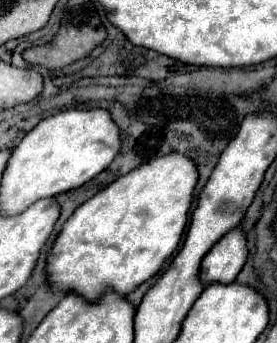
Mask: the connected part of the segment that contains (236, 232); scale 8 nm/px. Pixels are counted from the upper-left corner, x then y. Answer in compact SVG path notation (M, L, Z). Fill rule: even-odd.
M239 226L231 228L203 258L201 280L211 282L233 282L247 260L247 236Z

